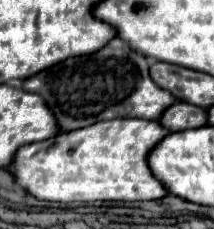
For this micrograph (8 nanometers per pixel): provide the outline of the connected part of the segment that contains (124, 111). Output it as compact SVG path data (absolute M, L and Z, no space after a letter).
M104 46L94 54L68 58L22 80L22 88L44 98L46 106L56 116L60 130L76 130L112 118L156 120L170 104L176 102L176 98L172 98L170 92L158 88L150 80L148 64L150 62L146 60L146 56L130 48L126 48L124 54L124 48Z

